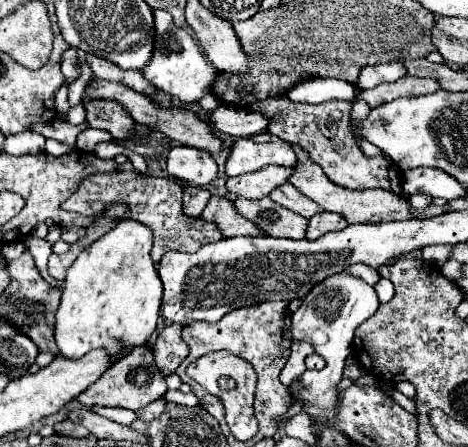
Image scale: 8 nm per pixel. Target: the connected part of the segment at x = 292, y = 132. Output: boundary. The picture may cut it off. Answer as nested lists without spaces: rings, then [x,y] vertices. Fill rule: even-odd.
[[[287,95],[269,97],[249,106],[250,109],[260,111],[270,118],[267,130],[271,134],[285,139],[287,143],[301,145],[309,153],[309,157],[321,165],[321,169],[333,183],[349,189],[379,187],[401,195],[401,179],[403,179],[401,169],[391,161],[387,161],[385,157],[365,157],[363,151],[353,141],[349,119],[351,107],[353,103],[343,99],[333,99],[319,105],[301,105],[293,103]]]

